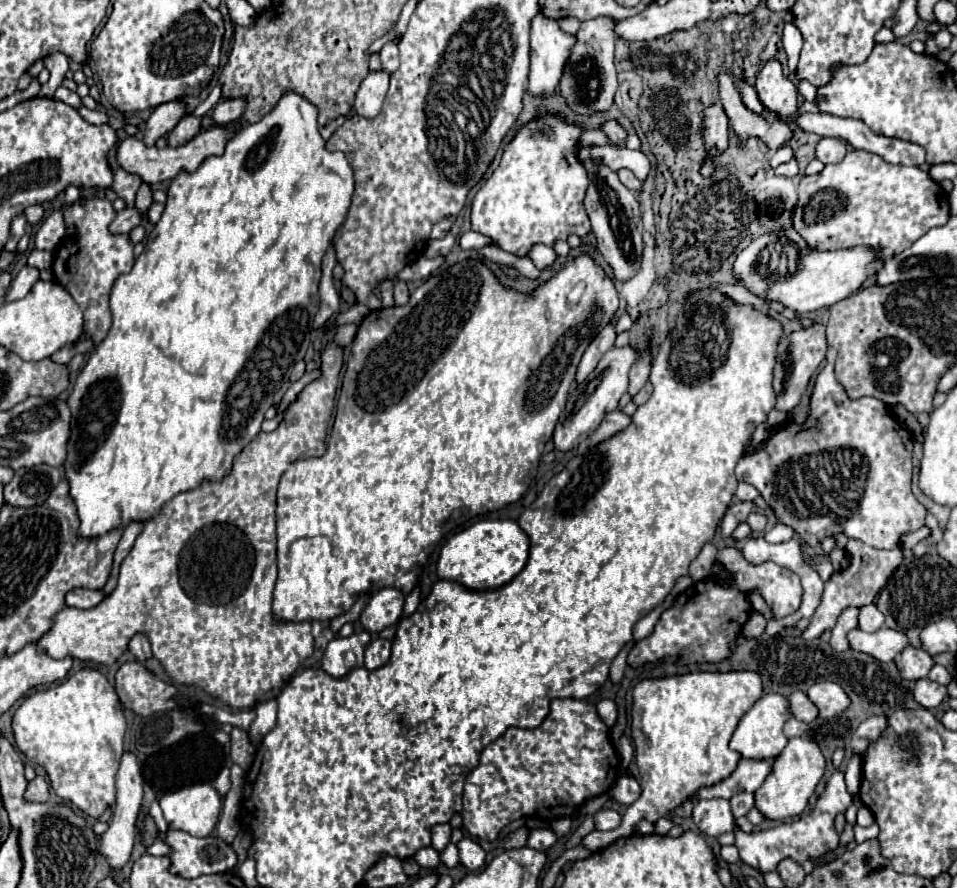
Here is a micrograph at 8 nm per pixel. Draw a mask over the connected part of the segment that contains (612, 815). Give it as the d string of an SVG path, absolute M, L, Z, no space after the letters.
M601 809L595 813L595 829L599 831L609 831L621 825L621 815L613 809Z

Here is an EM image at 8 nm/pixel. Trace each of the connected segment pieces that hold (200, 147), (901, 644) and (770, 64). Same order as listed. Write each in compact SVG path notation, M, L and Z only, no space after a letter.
M235 125L231 129L221 129L221 127L213 127L205 133L199 133L197 137L193 137L187 145L181 145L181 147L165 147L165 149L159 149L159 147L145 147L143 141L137 141L133 137L125 139L119 143L117 147L117 159L121 163L121 167L129 173L137 173L145 183L149 185L155 185L155 183L161 183L165 179L173 179L181 169L185 171L195 171L201 161L205 161L205 157L211 157L211 155L221 155L223 149L225 149L225 141L229 141L231 133L235 129L241 129L241 125Z
M883 627L875 633L865 633L861 629L849 631L849 645L853 651L867 653L877 661L893 661L907 645L907 635L889 627Z
M771 59L761 67L755 89L769 111L785 117L791 117L797 111L797 87L783 75L783 67L777 59Z

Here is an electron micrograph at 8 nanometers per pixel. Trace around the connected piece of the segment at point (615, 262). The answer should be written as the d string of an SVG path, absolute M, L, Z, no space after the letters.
M589 159L581 161L587 169L589 187L583 199L585 211L591 221L591 231L597 239L597 247L605 261L611 265L617 281L629 281L641 269L641 255L643 255L643 223L639 213L639 201L633 191L629 191L617 177L613 169L603 165L603 159Z

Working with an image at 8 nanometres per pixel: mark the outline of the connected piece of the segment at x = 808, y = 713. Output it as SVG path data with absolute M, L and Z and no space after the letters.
M803 691L791 693L789 701L791 701L791 713L795 715L795 719L805 721L805 723L811 723L811 721L817 719L819 709L811 703L811 699L807 697L807 693L803 693Z

